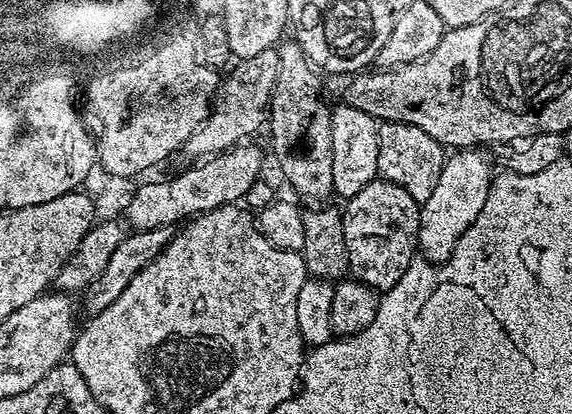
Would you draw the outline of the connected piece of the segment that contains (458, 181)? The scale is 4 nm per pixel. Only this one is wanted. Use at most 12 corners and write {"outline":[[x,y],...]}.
{"outline":[[479,149],[444,158],[419,208],[419,251],[457,245],[489,197]]}

